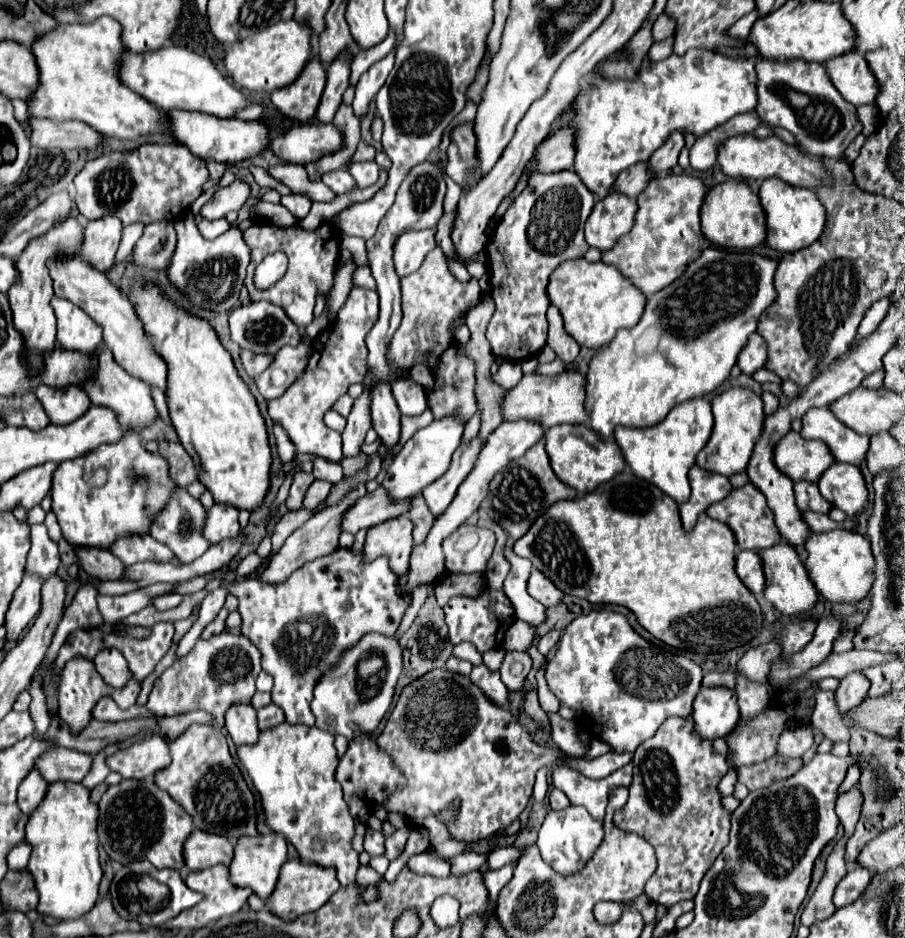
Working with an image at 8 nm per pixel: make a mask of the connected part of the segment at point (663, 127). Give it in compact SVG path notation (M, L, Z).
M695 48L695 50L689 50L689 52L683 54L683 56L671 54L667 60L661 60L661 62L651 62L649 56L645 56L645 58L643 58L643 64L641 64L641 68L639 68L639 72L637 72L637 76L635 76L633 80L603 78L603 76L599 74L599 68L587 72L587 74L581 78L581 90L579 90L579 94L577 94L577 96L573 98L573 102L561 112L561 116L563 116L569 108L573 108L573 116L571 116L571 118L567 120L567 124L563 126L563 128L575 128L575 134L573 134L573 146L575 146L573 170L577 172L577 176L581 178L581 182L583 182L597 198L605 198L605 196L609 194L609 190L611 190L611 184L615 182L615 176L617 176L621 170L625 170L625 168L629 168L629 166L633 166L633 164L639 164L639 162L649 160L649 156L651 156L659 146L663 146L663 142L667 142L667 138L669 138L675 130L681 130L683 134L689 134L689 132L691 132L695 138L701 138L703 134L707 134L709 130L721 126L721 124L727 122L729 118L733 118L733 116L737 116L737 114L745 114L745 112L755 110L755 104L757 104L757 90L755 90L755 58L753 58L753 60L731 60L731 58L721 56L721 54L713 52L713 50Z

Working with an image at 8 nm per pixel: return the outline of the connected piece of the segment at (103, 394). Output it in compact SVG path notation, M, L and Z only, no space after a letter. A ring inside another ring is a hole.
M103 346L99 352L99 372L95 374L95 380L87 382L85 392L89 394L93 404L111 408L117 414L119 422L127 428L149 428L159 420L159 412L155 408L149 384L143 384L143 380L135 380L131 374L127 374L123 368L119 368L119 364L115 364L111 352L107 352L107 346Z

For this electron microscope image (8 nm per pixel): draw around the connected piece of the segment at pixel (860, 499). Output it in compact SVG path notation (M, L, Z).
M833 464L819 480L819 490L827 502L843 510L849 518L859 516L869 502L863 474L853 464Z

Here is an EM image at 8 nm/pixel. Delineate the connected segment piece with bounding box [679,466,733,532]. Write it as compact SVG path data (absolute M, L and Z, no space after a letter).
M693 468L689 472L691 480L691 498L679 506L683 528L691 532L695 526L699 514L703 514L711 504L721 502L731 494L731 482L725 476L719 476L715 472L707 472L703 468Z

